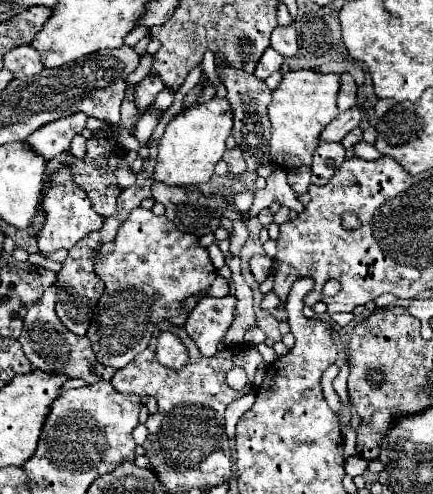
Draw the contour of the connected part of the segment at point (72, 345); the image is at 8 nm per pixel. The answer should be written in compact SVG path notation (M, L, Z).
M51 285L51 289L47 289L41 295L41 301L37 301L27 311L23 331L19 335L19 343L23 345L25 355L31 359L31 365L35 369L41 369L45 373L61 373L71 379L79 377L79 379L85 379L87 383L101 381L101 373L105 367L99 365L97 359L93 357L93 349L89 345L89 339L77 337L59 321L59 317L55 313L55 303L57 303L57 285Z

